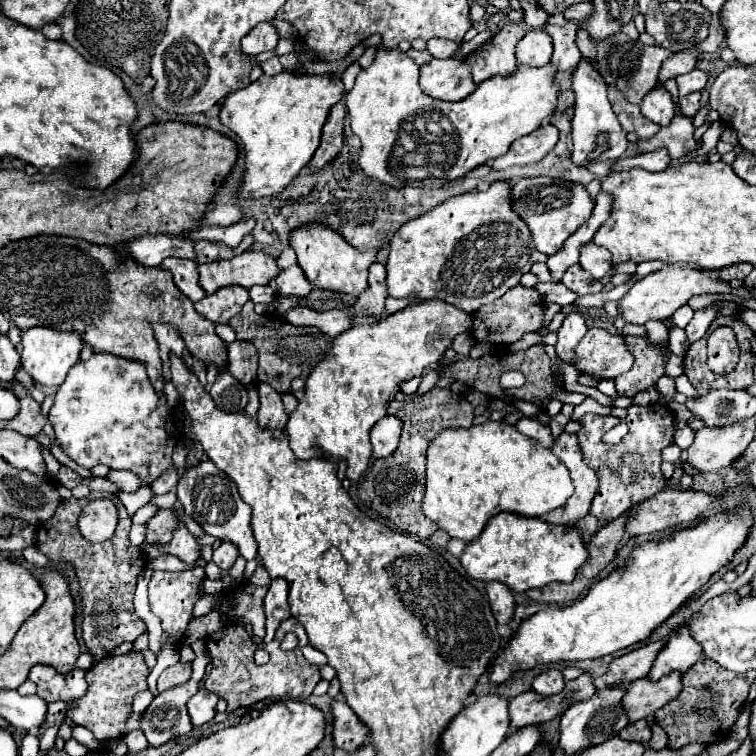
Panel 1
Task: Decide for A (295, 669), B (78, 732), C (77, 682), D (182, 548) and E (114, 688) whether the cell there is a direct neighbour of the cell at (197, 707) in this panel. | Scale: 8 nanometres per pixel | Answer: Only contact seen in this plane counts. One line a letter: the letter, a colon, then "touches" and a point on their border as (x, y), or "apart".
A: touches (212, 691)
B: apart
C: apart
D: apart
E: apart

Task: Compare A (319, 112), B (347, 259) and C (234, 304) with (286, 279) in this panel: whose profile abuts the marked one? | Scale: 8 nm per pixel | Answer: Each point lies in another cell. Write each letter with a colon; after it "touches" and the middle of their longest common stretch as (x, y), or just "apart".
A: apart
B: touches (305, 275)
C: apart

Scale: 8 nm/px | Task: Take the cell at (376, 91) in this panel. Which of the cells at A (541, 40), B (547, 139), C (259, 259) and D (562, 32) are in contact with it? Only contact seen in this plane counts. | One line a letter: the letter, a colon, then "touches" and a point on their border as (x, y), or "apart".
A: touches (533, 65)
B: touches (516, 140)
C: apart
D: touches (555, 64)

